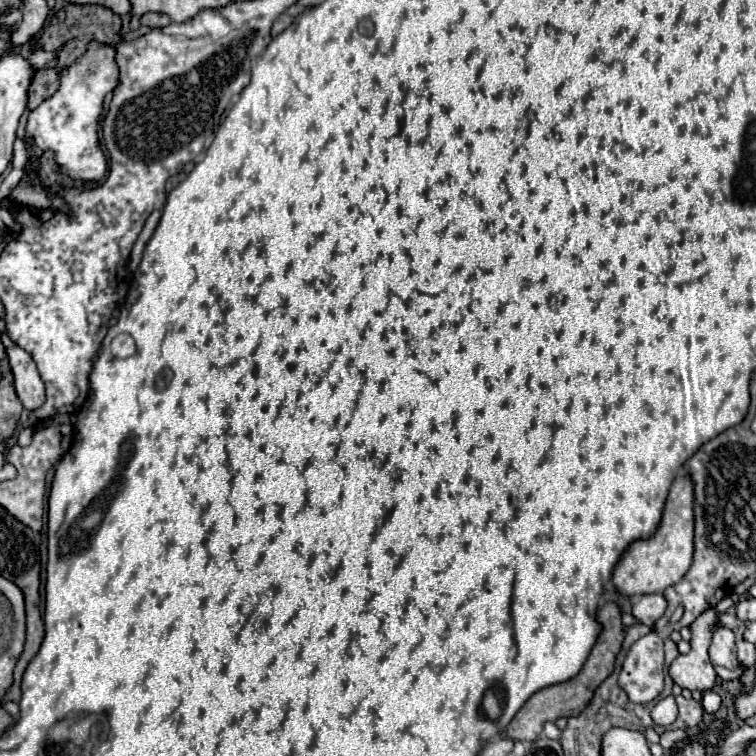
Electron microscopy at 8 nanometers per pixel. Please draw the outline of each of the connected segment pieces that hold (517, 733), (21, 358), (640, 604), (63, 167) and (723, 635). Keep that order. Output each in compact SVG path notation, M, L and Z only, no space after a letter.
M606 602L600 612L598 612L598 622L604 626L602 634L598 636L598 642L594 644L586 664L582 666L582 670L562 682L562 684L554 684L554 686L548 686L544 690L538 690L520 710L518 714L514 716L514 720L508 724L508 728L502 732L504 738L514 738L514 740L520 740L520 742L532 742L540 736L542 732L542 726L546 722L554 722L558 718L570 718L570 716L578 716L580 712L584 712L590 702L592 702L592 696L594 696L594 690L612 674L614 670L614 662L616 662L616 656L622 648L622 640L624 640L624 624L622 624L622 612L618 608L616 602Z
M18 346L6 348L6 354L10 358L10 368L14 374L14 388L16 388L20 402L24 404L24 408L34 410L34 408L42 406L42 402L46 398L44 382L38 374L38 368L36 368L32 356Z
M644 594L634 600L632 614L636 616L638 622L642 622L646 626L654 626L656 620L664 614L666 606L668 606L668 602L662 594Z
M92 40L86 52L60 72L58 90L36 110L30 110L26 136L32 146L32 158L38 160L46 150L54 152L56 166L72 180L100 182L106 176L106 154L100 144L100 120L104 96L118 86L116 50L110 44Z
M718 628L714 630L712 644L710 644L710 660L714 666L724 666L724 668L736 668L736 640L734 632L730 628Z

